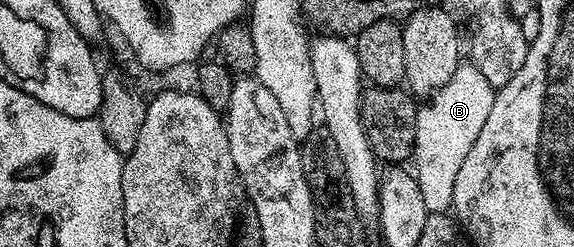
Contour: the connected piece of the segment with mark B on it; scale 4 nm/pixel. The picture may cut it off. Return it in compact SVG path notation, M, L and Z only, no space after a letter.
M462 62L446 85L425 101L424 122L416 126L412 171L420 182L420 194L424 194L427 213L446 212L453 205L456 174L460 174L460 165L464 158L468 158L472 142L476 142L484 121L492 111L495 91L473 62Z

